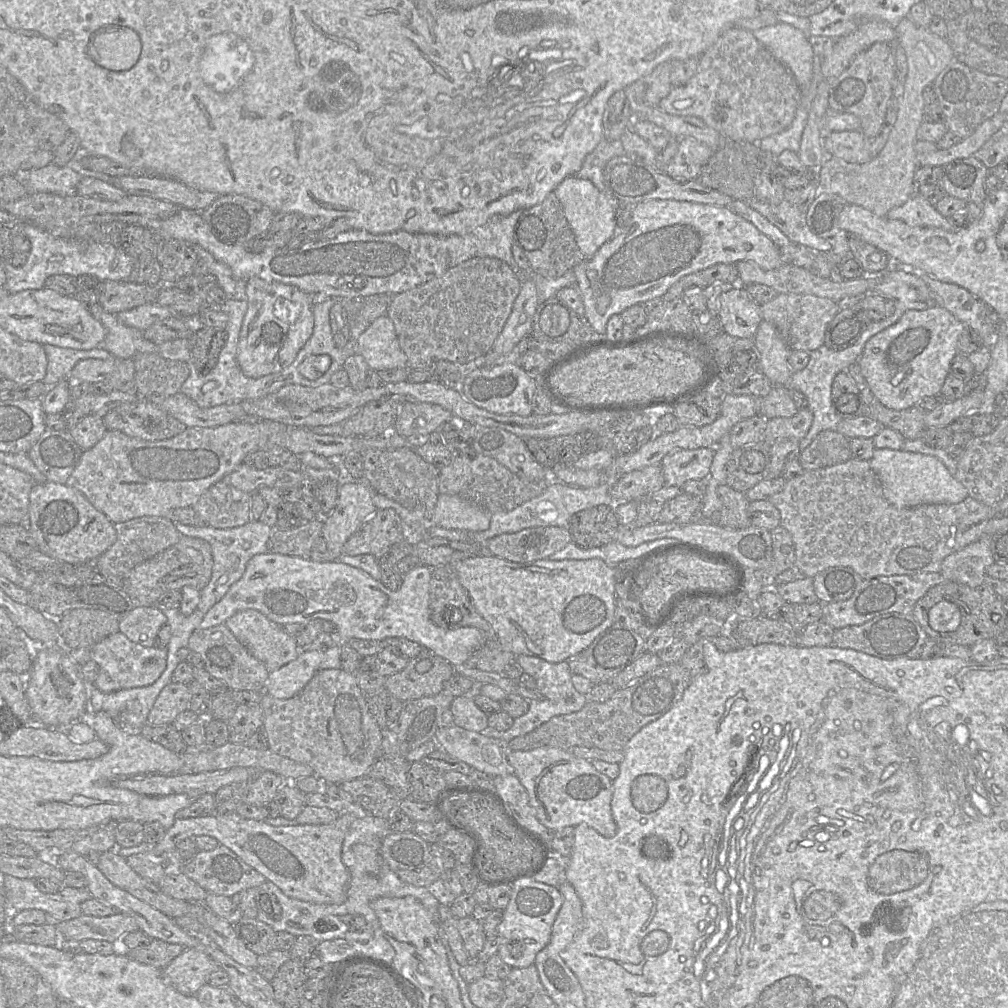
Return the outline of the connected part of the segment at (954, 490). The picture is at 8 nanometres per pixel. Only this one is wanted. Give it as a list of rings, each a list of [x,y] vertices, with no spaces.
[[[875,449],[869,464],[881,482],[884,497],[895,508],[957,504],[968,497],[967,489],[934,456],[903,450]]]

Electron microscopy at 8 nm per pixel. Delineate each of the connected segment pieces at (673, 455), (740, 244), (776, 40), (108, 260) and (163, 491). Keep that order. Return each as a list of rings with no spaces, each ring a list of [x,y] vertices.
[[[715,448],[679,449],[668,453],[660,462],[665,485],[678,486],[693,479],[707,479]]]
[[[657,199],[637,203],[633,209],[629,225],[624,230],[618,230],[607,242],[605,242],[596,253],[574,266],[572,269],[576,277],[576,286],[581,292],[584,304],[584,317],[589,322],[598,338],[606,338],[606,325],[612,315],[620,314],[625,309],[638,303],[645,303],[654,298],[662,297],[669,288],[682,277],[706,269],[715,264],[727,263],[736,264],[739,261],[751,261],[766,270],[776,269],[785,263],[780,248],[766,235],[760,232],[751,222],[735,213],[727,206],[716,206],[712,204],[702,204],[688,201],[678,201],[673,199]]]
[[[783,22],[752,31],[754,37],[795,77],[801,93],[808,90],[813,76],[813,49],[808,38],[799,29]]]
[[[24,223],[23,230],[31,242],[27,262],[15,267],[10,261],[3,261],[6,272],[5,288],[12,293],[24,290],[39,290],[44,287],[45,280],[52,275],[94,276],[104,281],[126,281],[133,271],[135,259],[109,242],[94,242],[83,239],[64,239],[54,236],[47,230],[31,223]]]
[[[258,421],[233,422],[211,428],[186,428],[182,433],[161,441],[145,441],[121,431],[107,430],[96,445],[82,452],[65,484],[79,490],[113,524],[140,517],[167,517],[174,509],[192,507],[205,491],[244,463],[249,453],[267,449],[280,454],[286,450],[269,442],[269,428],[265,426]]]

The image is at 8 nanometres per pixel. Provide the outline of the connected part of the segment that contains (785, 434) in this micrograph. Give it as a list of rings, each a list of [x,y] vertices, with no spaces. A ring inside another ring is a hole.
[[[808,408],[799,409],[791,417],[775,417],[767,419],[765,441],[772,442],[787,438],[802,439],[813,422],[813,413]]]

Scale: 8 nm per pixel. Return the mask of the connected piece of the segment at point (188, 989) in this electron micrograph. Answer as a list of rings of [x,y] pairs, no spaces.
[[[186,948],[162,969],[162,975],[178,992],[193,996],[217,969],[217,964],[203,949]]]

